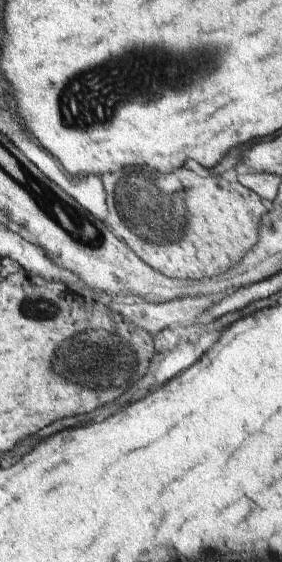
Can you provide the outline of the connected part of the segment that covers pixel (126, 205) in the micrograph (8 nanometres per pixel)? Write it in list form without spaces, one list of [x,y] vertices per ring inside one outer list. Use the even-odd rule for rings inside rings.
[[[180,168],[174,174],[164,174],[164,170],[120,170],[120,172],[112,172],[112,174],[104,174],[102,182],[104,182],[104,189],[106,190],[107,224],[114,230],[115,234],[120,235],[126,241],[127,246],[134,250],[139,258],[142,258],[154,270],[167,275],[168,278],[203,280],[216,276],[216,274],[222,274],[226,270],[231,270],[232,266],[236,266],[242,260],[244,254],[247,254],[248,250],[251,250],[252,246],[255,246],[256,242],[259,241],[258,220],[264,214],[266,206],[262,204],[262,200],[260,200],[260,196],[256,192],[244,188],[242,184],[238,184],[234,179],[228,180],[228,175],[221,175],[220,178],[218,176],[200,178],[200,176],[196,176],[194,172],[190,172],[186,168]]]

